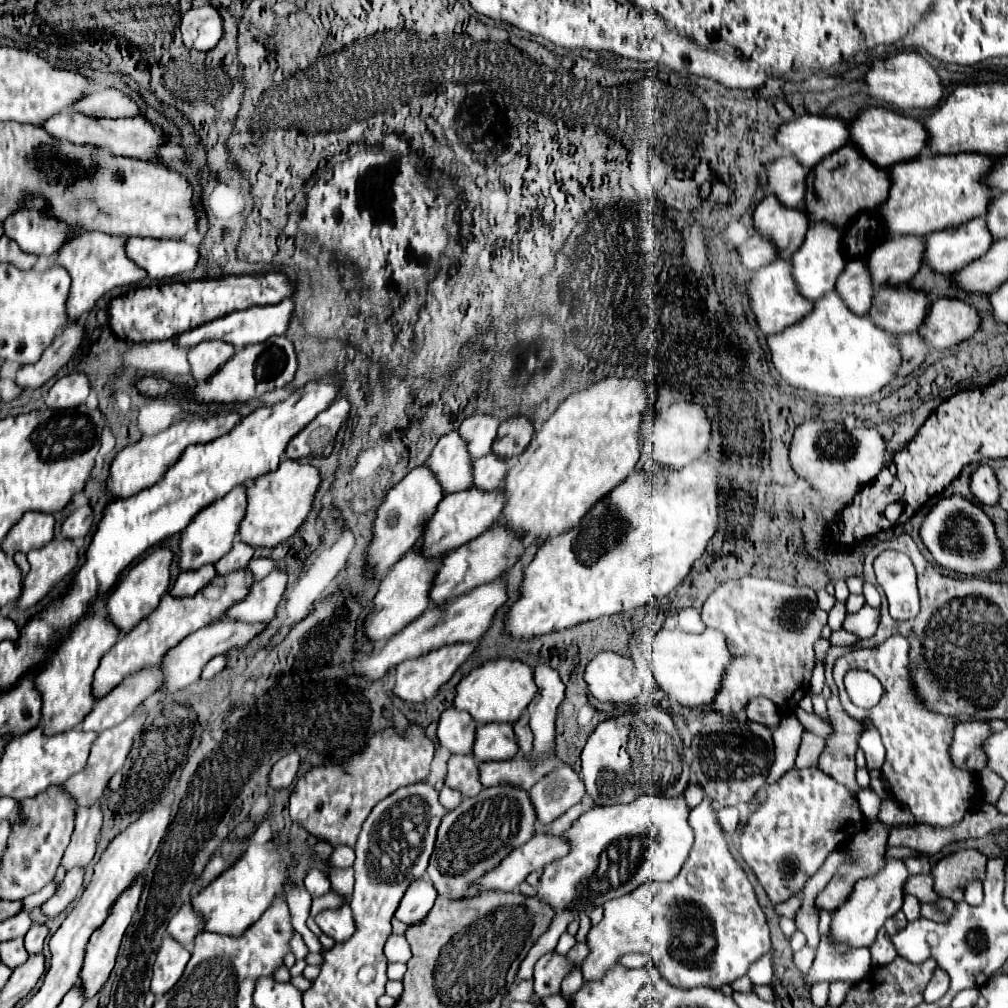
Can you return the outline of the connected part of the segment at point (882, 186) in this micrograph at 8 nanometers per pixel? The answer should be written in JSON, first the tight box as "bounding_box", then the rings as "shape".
{"bounding_box":[804,145,890,229],"shape":[[[844,145],[826,159],[822,159],[818,165],[810,169],[806,175],[806,195],[804,195],[804,213],[810,223],[830,223],[838,229],[846,227],[846,223],[860,211],[876,209],[882,201],[886,201],[890,189],[890,179],[886,171],[880,167],[874,167],[872,163],[866,163],[854,147]]]}

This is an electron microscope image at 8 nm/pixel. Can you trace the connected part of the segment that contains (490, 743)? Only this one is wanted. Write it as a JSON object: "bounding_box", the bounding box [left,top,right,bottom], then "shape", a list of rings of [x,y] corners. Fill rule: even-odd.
{"bounding_box":[474,723,516,761],"shape":[[[508,723],[478,725],[474,757],[478,761],[508,761],[516,757],[516,735]]]}

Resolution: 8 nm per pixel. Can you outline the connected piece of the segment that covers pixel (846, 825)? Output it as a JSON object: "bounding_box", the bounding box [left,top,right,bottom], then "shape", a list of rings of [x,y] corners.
{"bounding_box":[738,767,864,903],"shape":[[[814,767],[790,769],[778,783],[764,785],[758,807],[740,833],[738,851],[756,873],[770,901],[782,903],[800,893],[808,877],[824,865],[826,857],[842,847],[844,829],[848,843],[848,839],[860,833],[864,825],[860,803],[850,789]]]}

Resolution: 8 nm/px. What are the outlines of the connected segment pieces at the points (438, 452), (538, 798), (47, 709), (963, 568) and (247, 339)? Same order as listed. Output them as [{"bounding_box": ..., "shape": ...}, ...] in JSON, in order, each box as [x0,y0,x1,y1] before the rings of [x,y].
[{"bounding_box":[426,431,472,495],"shape":[[[458,431],[444,435],[436,443],[434,451],[426,459],[426,467],[434,473],[444,495],[470,487],[472,461],[470,455],[466,455],[466,443],[462,443]]]},{"bounding_box":[530,765,586,825],"shape":[[[562,765],[554,769],[550,775],[544,775],[530,791],[532,807],[536,811],[536,819],[542,825],[548,825],[572,805],[580,803],[586,795],[584,783],[574,773],[572,767]]]},{"bounding_box":[34,613,120,735],"shape":[[[98,613],[88,615],[74,627],[70,637],[62,643],[58,653],[52,657],[52,661],[36,675],[34,687],[42,699],[40,723],[46,735],[64,733],[68,729],[78,727],[82,719],[92,711],[96,703],[90,691],[94,671],[98,669],[102,655],[118,641],[118,637],[120,631],[116,631],[116,627],[108,623],[106,615],[98,615]]]},{"bounding_box":[920,497,1004,575],"shape":[[[962,497],[938,499],[938,503],[924,517],[920,535],[922,535],[924,545],[934,555],[934,559],[942,567],[952,569],[956,573],[982,575],[982,573],[990,573],[998,569],[1004,563],[1002,549],[998,545],[992,521],[984,515],[982,509],[978,509],[974,503]]]},{"bounding_box":[174,299,294,349],"shape":[[[284,299],[284,301],[276,303],[276,305],[250,307],[246,311],[236,311],[236,313],[230,313],[226,317],[208,321],[208,323],[196,327],[196,329],[190,329],[190,331],[178,335],[174,339],[174,345],[182,347],[182,349],[190,349],[190,347],[194,347],[194,345],[198,345],[202,341],[210,341],[210,339],[220,339],[220,341],[232,343],[234,347],[246,347],[246,345],[252,345],[252,343],[262,343],[272,335],[284,335],[286,333],[292,311],[294,311],[294,303],[290,299]]]}]

